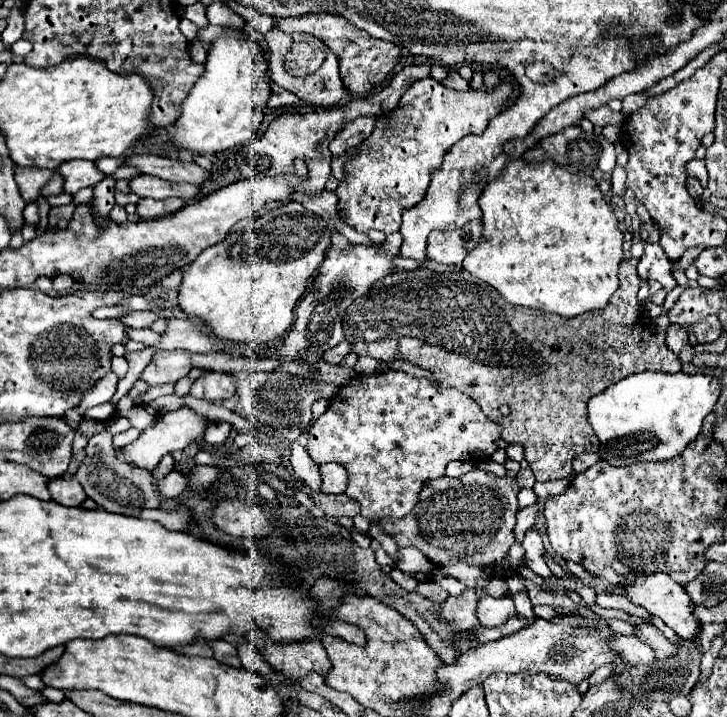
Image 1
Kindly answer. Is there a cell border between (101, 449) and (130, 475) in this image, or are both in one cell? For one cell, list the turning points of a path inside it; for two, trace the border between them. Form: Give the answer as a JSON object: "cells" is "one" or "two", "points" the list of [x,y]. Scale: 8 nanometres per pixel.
{"cells":"one","points":[[114,464]]}

